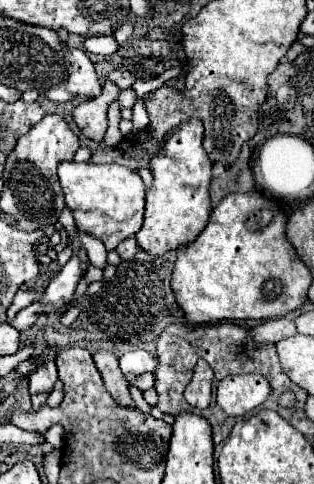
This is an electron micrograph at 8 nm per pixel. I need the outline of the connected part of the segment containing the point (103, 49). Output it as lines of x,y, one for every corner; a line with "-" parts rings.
113,34
106,36
106,40
86,40
84,42
86,52
90,54
100,54
100,56
110,56
116,52
118,44
114,39

